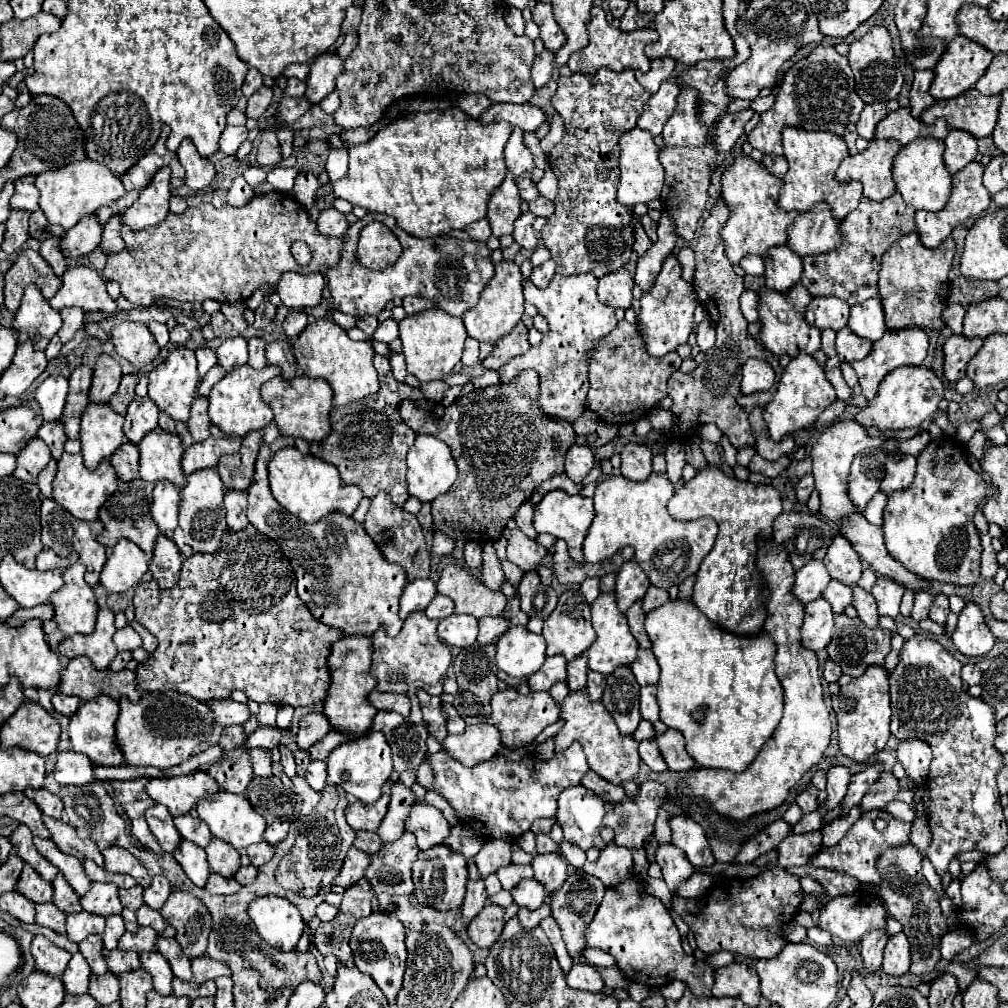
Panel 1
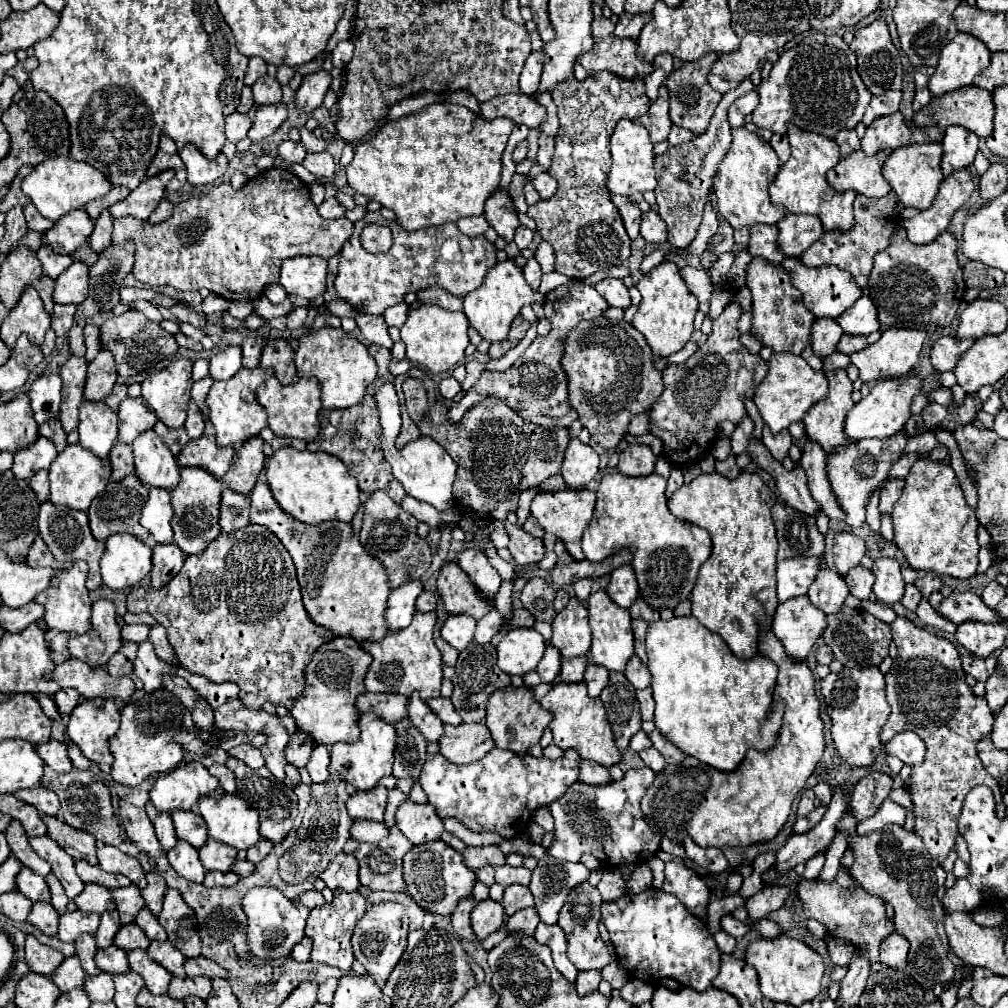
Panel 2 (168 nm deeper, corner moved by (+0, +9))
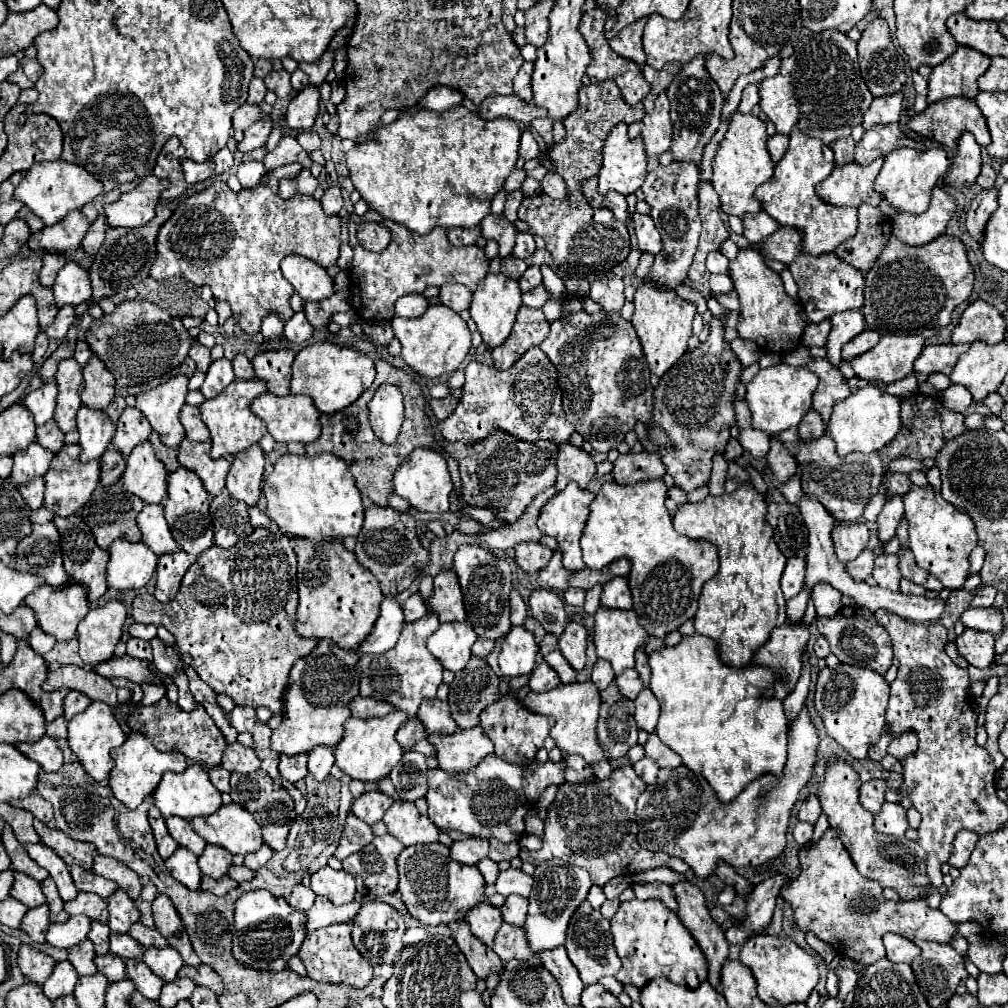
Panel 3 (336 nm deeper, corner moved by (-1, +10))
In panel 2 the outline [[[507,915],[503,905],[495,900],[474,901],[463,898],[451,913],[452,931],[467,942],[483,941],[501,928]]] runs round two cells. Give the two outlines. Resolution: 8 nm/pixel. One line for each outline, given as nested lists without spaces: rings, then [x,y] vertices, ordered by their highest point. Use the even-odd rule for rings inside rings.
[[[473,897],[463,898],[451,913],[452,931],[459,938],[467,942],[477,942],[475,933],[471,928],[470,914],[475,906]]]
[[[487,899],[475,903],[470,914],[470,921],[476,939],[483,941],[489,934],[497,932],[505,924],[507,915],[502,904]]]

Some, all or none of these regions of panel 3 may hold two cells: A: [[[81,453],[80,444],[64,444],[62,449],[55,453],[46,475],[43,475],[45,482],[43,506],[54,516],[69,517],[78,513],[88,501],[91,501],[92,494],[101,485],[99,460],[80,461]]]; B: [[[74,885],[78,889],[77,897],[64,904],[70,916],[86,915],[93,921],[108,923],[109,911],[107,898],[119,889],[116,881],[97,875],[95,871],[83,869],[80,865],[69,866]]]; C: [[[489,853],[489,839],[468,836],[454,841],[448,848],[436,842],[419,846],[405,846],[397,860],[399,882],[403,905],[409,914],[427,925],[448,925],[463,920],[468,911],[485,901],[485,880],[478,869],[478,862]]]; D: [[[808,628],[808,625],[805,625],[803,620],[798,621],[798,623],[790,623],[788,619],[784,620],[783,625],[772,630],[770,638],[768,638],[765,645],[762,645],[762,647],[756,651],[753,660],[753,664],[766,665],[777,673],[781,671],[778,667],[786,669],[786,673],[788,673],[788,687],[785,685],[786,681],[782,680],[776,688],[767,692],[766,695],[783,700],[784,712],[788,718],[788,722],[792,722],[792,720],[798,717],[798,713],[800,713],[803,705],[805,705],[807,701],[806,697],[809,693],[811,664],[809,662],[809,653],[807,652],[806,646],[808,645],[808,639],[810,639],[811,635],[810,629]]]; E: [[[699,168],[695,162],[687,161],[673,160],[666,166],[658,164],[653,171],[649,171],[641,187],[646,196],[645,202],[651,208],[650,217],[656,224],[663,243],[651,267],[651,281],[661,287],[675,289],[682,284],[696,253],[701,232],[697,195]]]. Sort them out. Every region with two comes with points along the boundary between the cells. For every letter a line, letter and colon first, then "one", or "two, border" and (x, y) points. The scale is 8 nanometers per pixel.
A: one
B: two, border (79, 892), (95, 892), (106, 899)
C: two, border (449, 848), (449, 854), (454, 860), (476, 866)
D: two, border (806, 651), (802, 657), (802, 674), (793, 689), (783, 700)
E: one

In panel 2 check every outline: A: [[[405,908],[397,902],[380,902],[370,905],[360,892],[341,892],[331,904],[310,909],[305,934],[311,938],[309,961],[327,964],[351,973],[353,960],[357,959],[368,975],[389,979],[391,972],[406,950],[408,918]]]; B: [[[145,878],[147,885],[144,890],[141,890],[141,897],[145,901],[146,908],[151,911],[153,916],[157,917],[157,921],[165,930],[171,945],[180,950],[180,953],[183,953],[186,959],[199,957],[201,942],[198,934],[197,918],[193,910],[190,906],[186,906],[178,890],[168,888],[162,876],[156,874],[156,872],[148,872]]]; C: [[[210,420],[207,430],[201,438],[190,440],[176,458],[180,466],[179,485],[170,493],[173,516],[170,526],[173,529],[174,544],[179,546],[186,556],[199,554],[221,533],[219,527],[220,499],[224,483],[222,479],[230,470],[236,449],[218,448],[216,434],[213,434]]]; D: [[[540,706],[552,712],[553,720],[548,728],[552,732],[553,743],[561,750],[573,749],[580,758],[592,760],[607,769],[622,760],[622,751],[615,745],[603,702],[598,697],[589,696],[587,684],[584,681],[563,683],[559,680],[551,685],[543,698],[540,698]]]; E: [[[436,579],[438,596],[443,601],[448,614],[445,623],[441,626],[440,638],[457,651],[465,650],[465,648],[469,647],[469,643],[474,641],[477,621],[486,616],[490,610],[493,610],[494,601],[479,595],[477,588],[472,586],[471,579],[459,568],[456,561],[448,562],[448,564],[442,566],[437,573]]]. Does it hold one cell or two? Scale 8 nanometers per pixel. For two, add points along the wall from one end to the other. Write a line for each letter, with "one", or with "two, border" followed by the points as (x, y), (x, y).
A: two, border (369, 904), (364, 914), (354, 925), (350, 939), (353, 955), (356, 958)
B: two, border (167, 887), (164, 890), (161, 908), (157, 917)
C: two, border (180, 467), (202, 468), (221, 481)
D: one
E: two, border (447, 615), (465, 613), (477, 620)

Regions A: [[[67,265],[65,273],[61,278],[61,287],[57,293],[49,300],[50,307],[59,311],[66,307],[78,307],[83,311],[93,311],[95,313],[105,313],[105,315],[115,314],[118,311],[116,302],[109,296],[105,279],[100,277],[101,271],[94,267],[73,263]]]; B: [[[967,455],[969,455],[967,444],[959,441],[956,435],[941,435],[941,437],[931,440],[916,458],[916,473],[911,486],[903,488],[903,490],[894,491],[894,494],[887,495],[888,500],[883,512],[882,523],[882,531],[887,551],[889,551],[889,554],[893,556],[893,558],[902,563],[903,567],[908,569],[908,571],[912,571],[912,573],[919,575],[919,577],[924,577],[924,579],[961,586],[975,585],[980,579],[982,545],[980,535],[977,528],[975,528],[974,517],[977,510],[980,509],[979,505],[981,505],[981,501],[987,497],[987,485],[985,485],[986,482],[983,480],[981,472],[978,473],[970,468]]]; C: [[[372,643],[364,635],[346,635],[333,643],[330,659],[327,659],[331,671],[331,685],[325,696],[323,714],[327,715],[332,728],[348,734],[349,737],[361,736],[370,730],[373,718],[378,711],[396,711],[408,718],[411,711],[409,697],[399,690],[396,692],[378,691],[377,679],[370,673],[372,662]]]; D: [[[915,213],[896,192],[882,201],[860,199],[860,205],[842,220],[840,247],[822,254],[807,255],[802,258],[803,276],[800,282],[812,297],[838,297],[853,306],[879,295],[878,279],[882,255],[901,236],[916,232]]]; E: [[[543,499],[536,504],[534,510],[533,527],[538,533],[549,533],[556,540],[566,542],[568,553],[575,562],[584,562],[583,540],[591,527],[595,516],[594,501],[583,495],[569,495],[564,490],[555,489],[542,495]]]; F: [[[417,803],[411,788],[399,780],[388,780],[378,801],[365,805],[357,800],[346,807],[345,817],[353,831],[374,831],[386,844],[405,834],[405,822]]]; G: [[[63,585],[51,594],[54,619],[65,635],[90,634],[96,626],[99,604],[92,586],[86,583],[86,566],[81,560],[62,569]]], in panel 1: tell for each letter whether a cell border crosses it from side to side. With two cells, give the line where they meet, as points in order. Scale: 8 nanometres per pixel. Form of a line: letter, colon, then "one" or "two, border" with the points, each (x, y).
A: one
B: one
C: two, border (375, 688), (366, 698), (378, 710)
D: one
E: one
F: two, border (386, 789), (389, 800), (384, 817), (380, 821), (376, 832)
G: one

